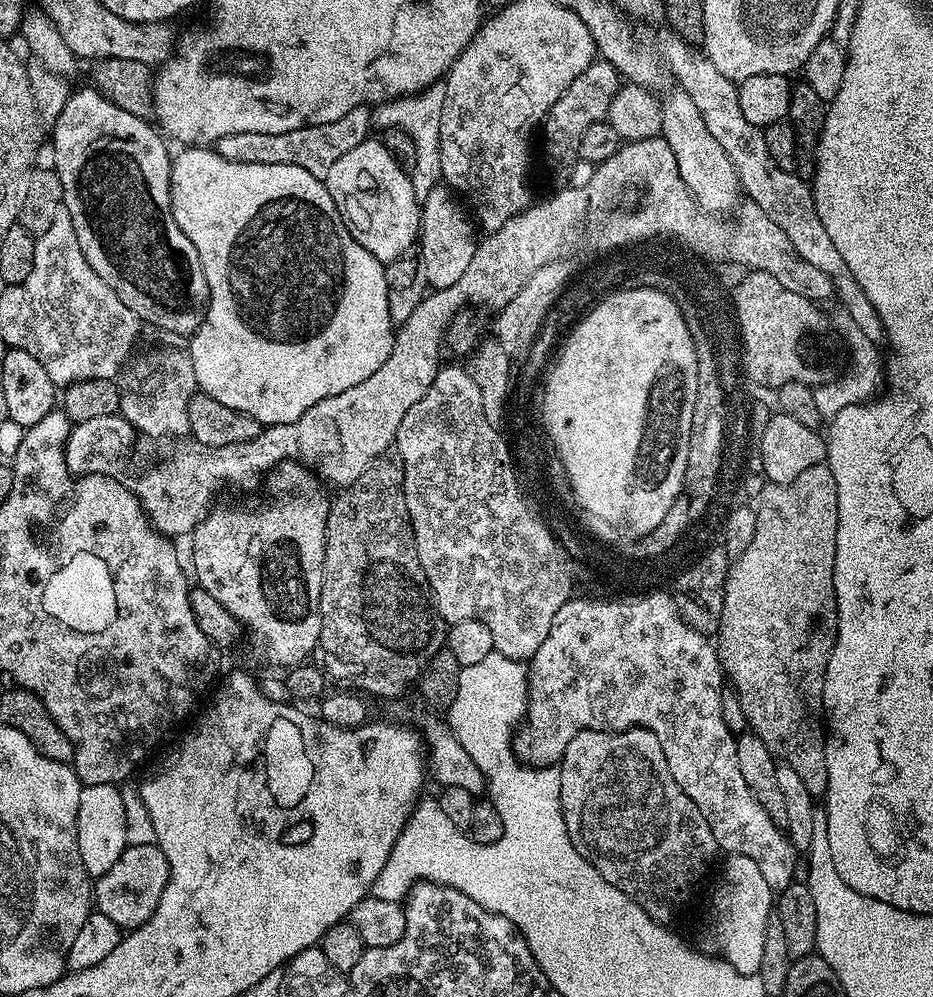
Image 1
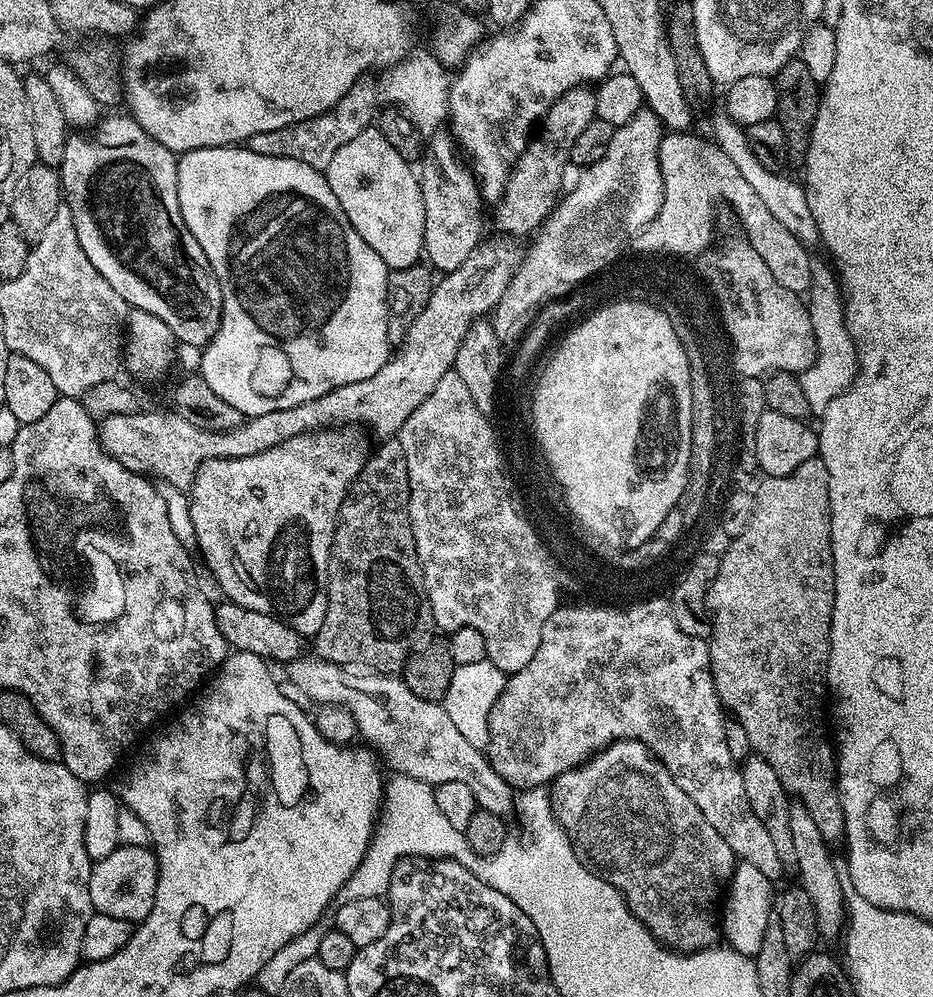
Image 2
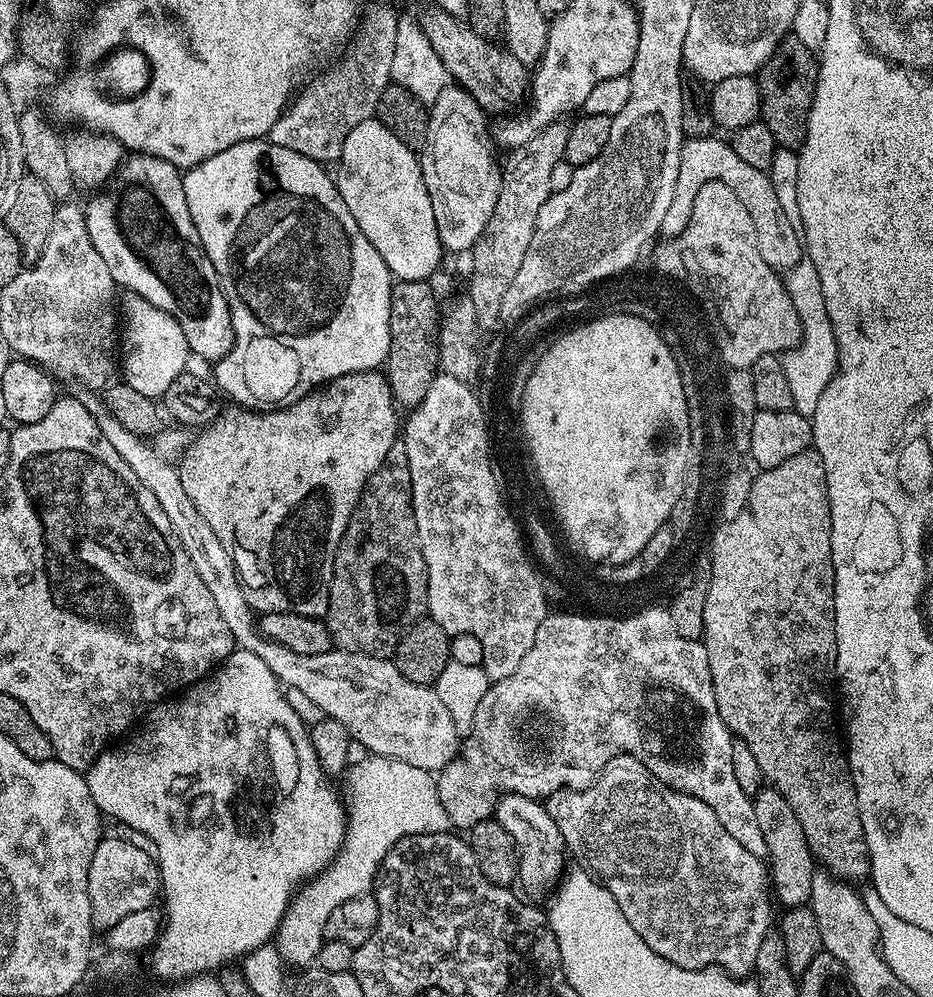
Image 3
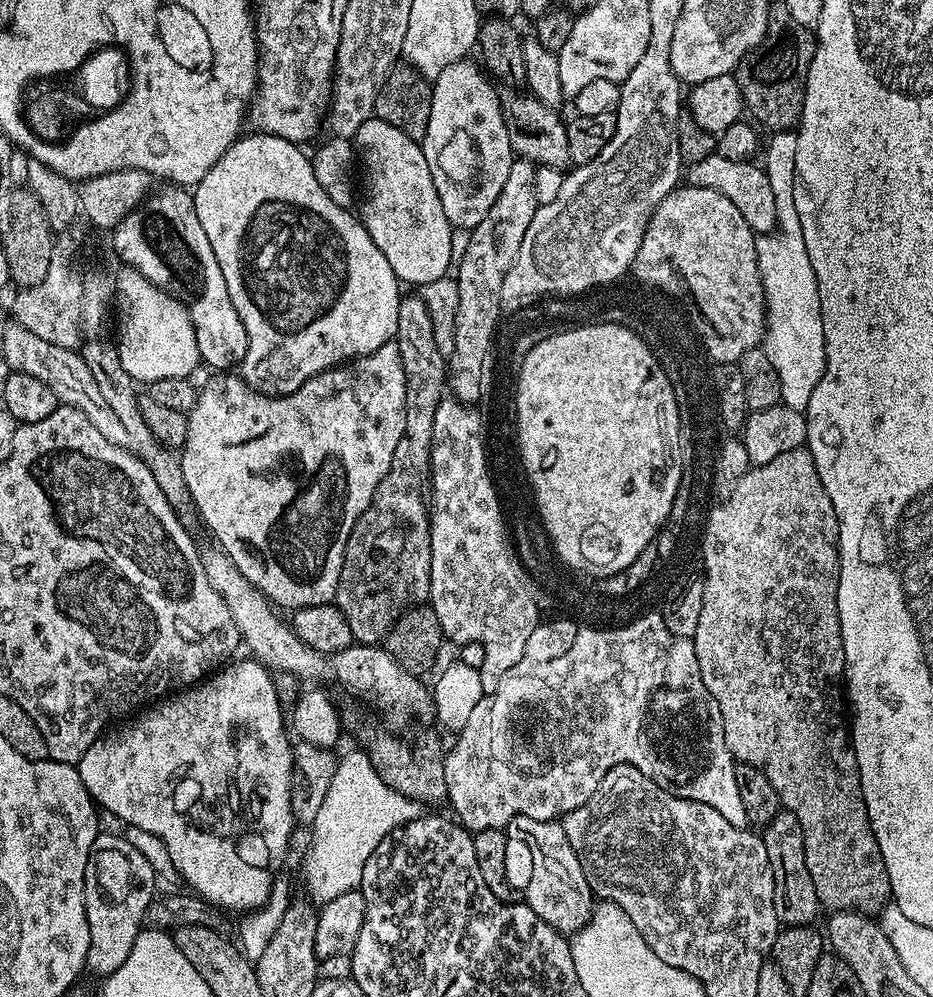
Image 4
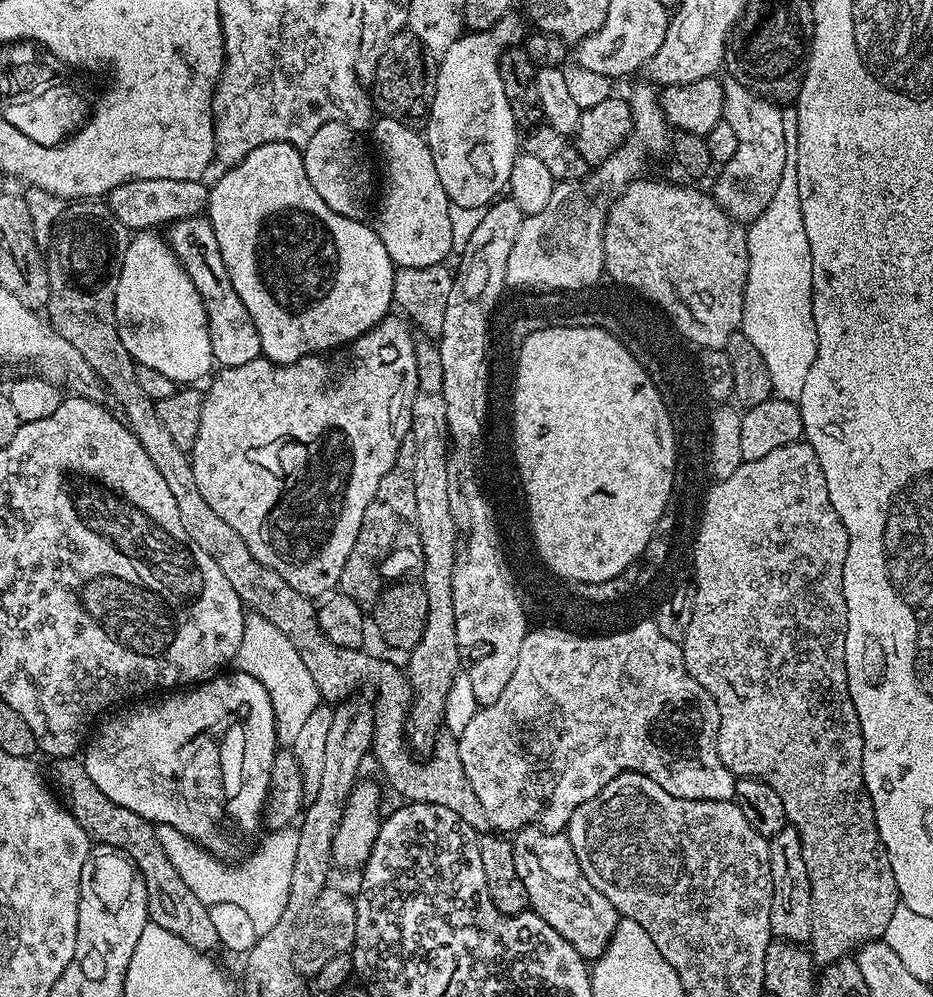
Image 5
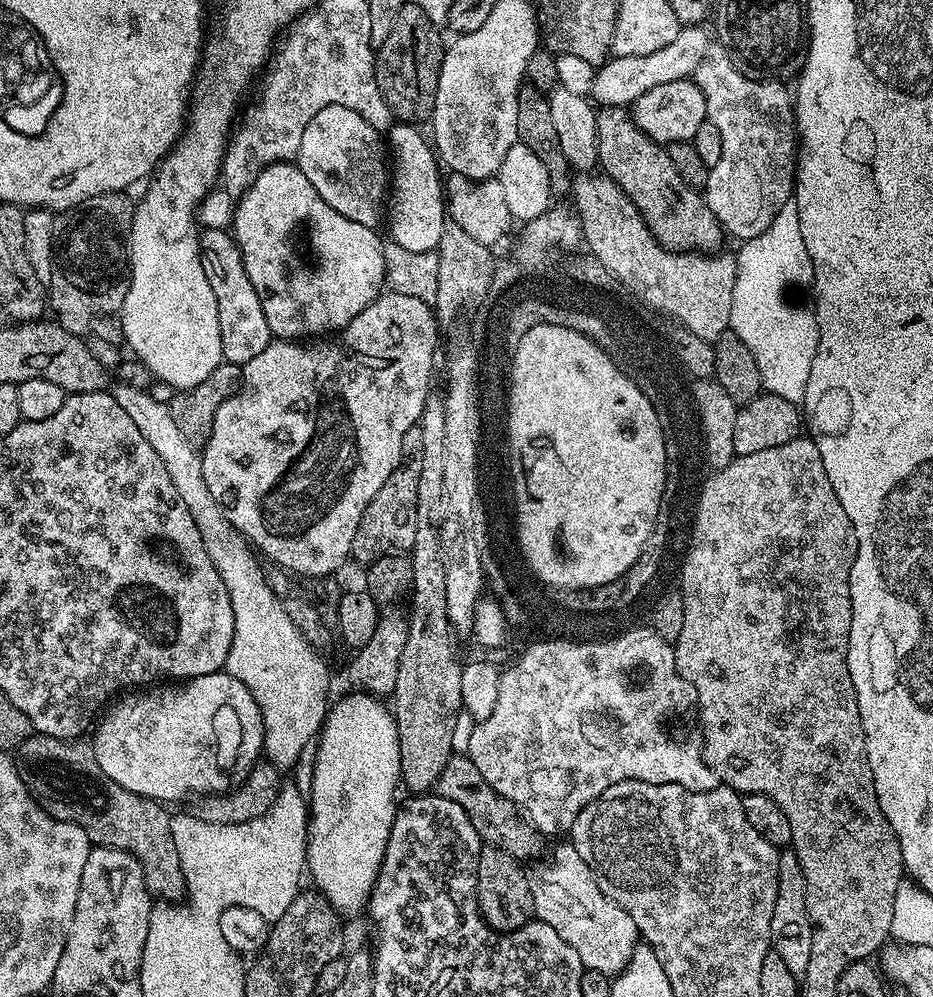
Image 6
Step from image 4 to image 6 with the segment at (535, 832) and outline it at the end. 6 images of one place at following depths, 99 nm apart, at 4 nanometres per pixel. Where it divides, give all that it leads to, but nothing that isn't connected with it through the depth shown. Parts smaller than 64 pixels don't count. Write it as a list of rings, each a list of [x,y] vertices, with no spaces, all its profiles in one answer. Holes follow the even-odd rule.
[[[564,842],[552,852],[549,860],[541,859],[536,869],[531,869],[528,881],[532,887],[534,906],[532,911],[535,919],[541,920],[546,926],[554,926],[558,930],[558,938],[569,944],[578,954],[578,958],[590,972],[601,972],[609,978],[615,978],[628,967],[630,958],[638,946],[638,933],[634,926],[634,918],[622,910],[622,906],[615,904],[613,900],[607,900],[586,862],[582,862],[582,854],[572,843]]]

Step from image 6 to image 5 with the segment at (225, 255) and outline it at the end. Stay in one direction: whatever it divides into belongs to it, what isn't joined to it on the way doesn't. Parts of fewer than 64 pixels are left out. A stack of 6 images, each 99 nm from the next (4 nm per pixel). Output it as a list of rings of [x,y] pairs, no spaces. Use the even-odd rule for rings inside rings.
[[[207,215],[176,220],[167,230],[169,230],[166,232],[168,243],[180,259],[186,274],[190,274],[204,303],[213,361],[220,368],[233,368],[246,366],[246,362],[261,359],[260,339],[254,326],[254,318],[250,318],[250,310],[242,306],[242,298],[238,298],[230,282],[230,274],[226,274],[226,262],[222,262],[222,250],[218,250],[218,238],[214,238],[212,223],[208,221]]]

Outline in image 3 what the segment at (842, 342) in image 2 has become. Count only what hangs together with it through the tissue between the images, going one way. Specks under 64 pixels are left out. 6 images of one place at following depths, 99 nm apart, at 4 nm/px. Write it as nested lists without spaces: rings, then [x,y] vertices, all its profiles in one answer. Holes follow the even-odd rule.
[[[801,262],[787,269],[782,281],[790,294],[794,310],[798,310],[801,330],[796,347],[789,348],[780,356],[782,371],[786,374],[786,383],[790,385],[793,409],[811,418],[818,406],[818,398],[822,398],[822,390],[830,386],[830,378],[834,378],[836,373],[838,346],[834,342],[834,330],[826,314],[826,298],[822,298],[822,282],[818,282],[818,270],[814,270],[812,264]]]

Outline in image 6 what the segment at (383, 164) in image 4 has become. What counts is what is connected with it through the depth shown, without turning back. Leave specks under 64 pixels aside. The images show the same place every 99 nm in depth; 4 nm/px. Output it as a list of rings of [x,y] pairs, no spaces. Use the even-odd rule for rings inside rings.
[[[396,122],[396,123],[393,123],[392,127],[389,128],[386,133],[386,148],[387,148],[387,151],[390,153],[390,207],[387,209],[387,212],[386,212],[386,228],[388,224],[389,230],[392,231],[391,239],[395,241],[395,243],[401,244],[401,246],[403,246],[404,248],[409,248],[410,250],[418,250],[419,252],[435,252],[436,247],[438,246],[438,242],[442,238],[442,230],[444,229],[444,226],[446,223],[446,188],[445,188],[445,185],[442,183],[442,176],[440,180],[440,172],[442,173],[442,165],[436,155],[435,147],[433,147],[433,145],[430,143],[429,137],[425,135],[425,133],[423,136],[423,134],[420,133],[420,131],[421,129],[417,127],[417,125],[415,124],[405,124],[403,122]]]

